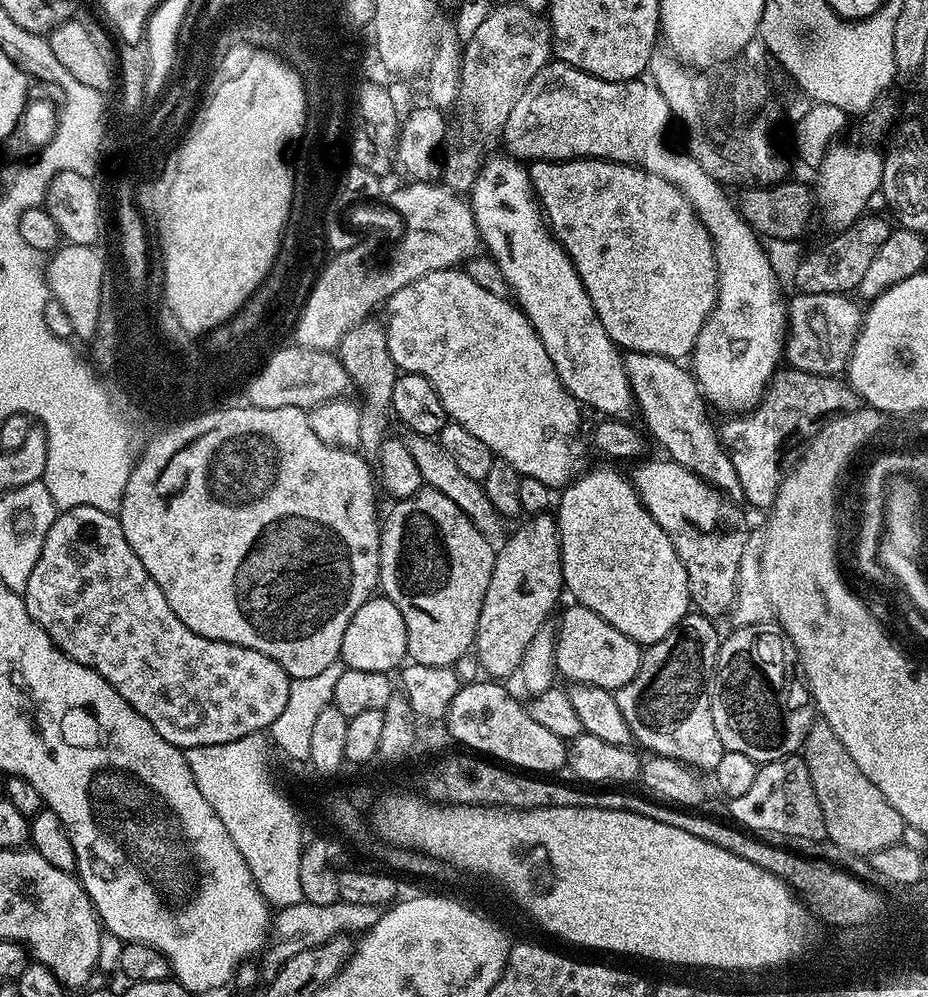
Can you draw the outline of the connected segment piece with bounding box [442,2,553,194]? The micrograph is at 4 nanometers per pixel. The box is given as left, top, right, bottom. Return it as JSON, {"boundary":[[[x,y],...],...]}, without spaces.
{"boundary":[[[508,2],[505,8],[496,6],[491,9],[485,22],[475,31],[474,38],[462,48],[459,95],[469,108],[460,128],[464,144],[449,143],[442,156],[444,187],[457,194],[471,193],[486,159],[480,144],[503,133],[506,118],[510,118],[510,110],[514,110],[514,102],[522,98],[526,86],[530,86],[552,55],[552,30],[541,13],[531,12],[514,2]]]}

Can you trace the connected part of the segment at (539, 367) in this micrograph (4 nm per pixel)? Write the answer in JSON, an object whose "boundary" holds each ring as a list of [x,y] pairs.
{"boundary":[[[454,267],[431,272],[414,282],[410,282],[410,286],[402,286],[402,290],[398,290],[387,300],[387,308],[386,331],[388,333],[390,358],[394,358],[396,367],[401,373],[413,372],[426,377],[430,386],[434,386],[438,398],[442,398],[442,406],[446,410],[449,421],[462,425],[466,430],[470,430],[470,434],[474,434],[474,438],[486,442],[486,446],[492,451],[493,457],[514,466],[514,470],[521,476],[538,478],[538,482],[546,482],[546,486],[553,490],[563,489],[572,483],[574,479],[572,467],[576,464],[576,452],[572,447],[575,446],[576,435],[580,432],[582,405],[564,389],[556,373],[554,362],[550,362],[550,354],[546,354],[546,346],[542,346],[534,326],[511,299],[490,294],[490,290],[482,290],[482,286],[478,286],[478,282],[474,282],[474,278],[470,278],[467,271]]]}

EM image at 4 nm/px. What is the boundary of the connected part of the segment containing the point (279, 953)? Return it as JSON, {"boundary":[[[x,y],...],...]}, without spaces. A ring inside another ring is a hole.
{"boundary":[[[300,901],[281,909],[273,919],[272,933],[265,951],[264,966],[270,974],[279,972],[284,963],[304,950],[318,948],[327,941],[337,939],[346,932],[362,934],[377,924],[381,909],[374,906],[358,906],[356,903],[336,901],[330,906],[318,906]]]}

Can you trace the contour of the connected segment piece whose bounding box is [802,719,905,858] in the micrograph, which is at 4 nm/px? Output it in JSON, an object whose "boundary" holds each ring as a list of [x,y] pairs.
{"boundary":[[[817,719],[810,726],[810,730],[804,739],[802,755],[806,762],[806,770],[810,770],[810,782],[814,782],[814,794],[818,794],[818,806],[822,806],[822,818],[826,822],[826,837],[836,843],[844,850],[852,851],[856,855],[871,857],[872,853],[878,850],[886,850],[890,846],[901,843],[904,838],[905,822],[902,814],[886,802],[882,790],[858,770],[858,765],[854,763],[854,758],[846,751],[846,746],[838,742],[838,734],[830,730],[830,726],[825,720]]]}

